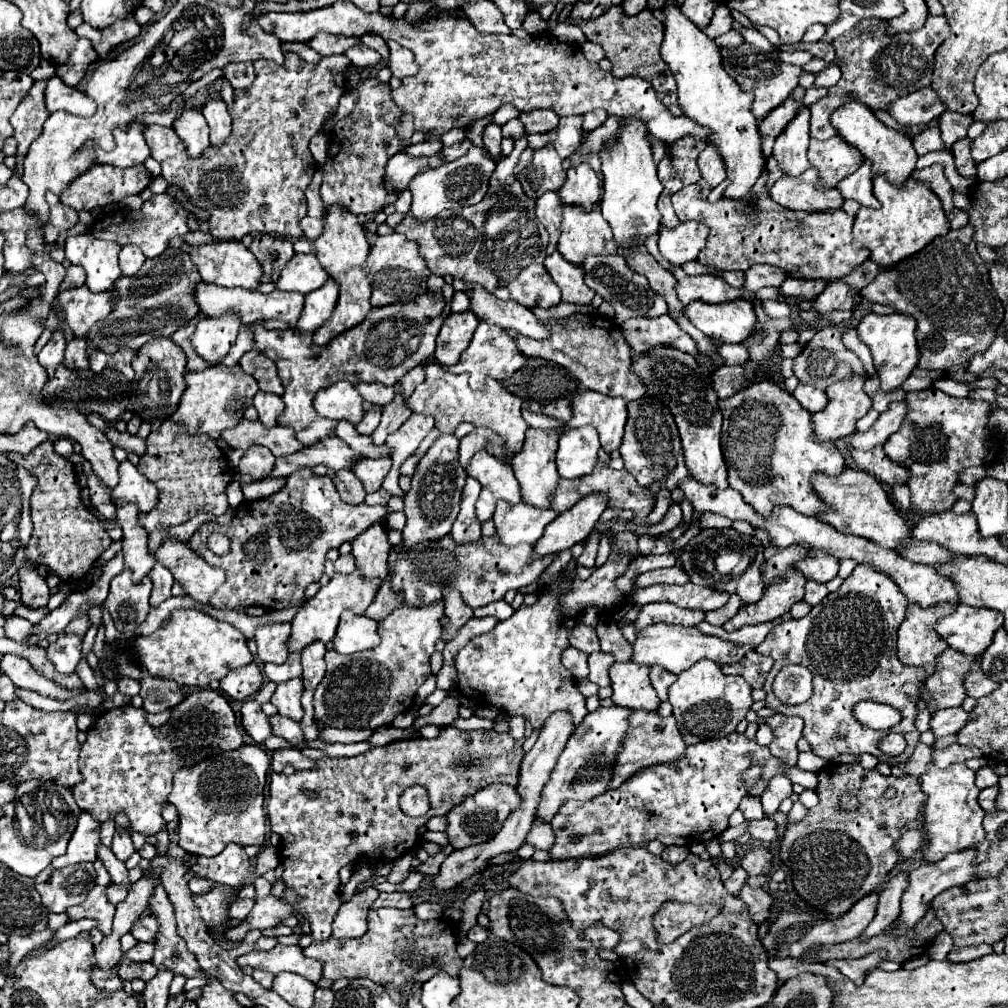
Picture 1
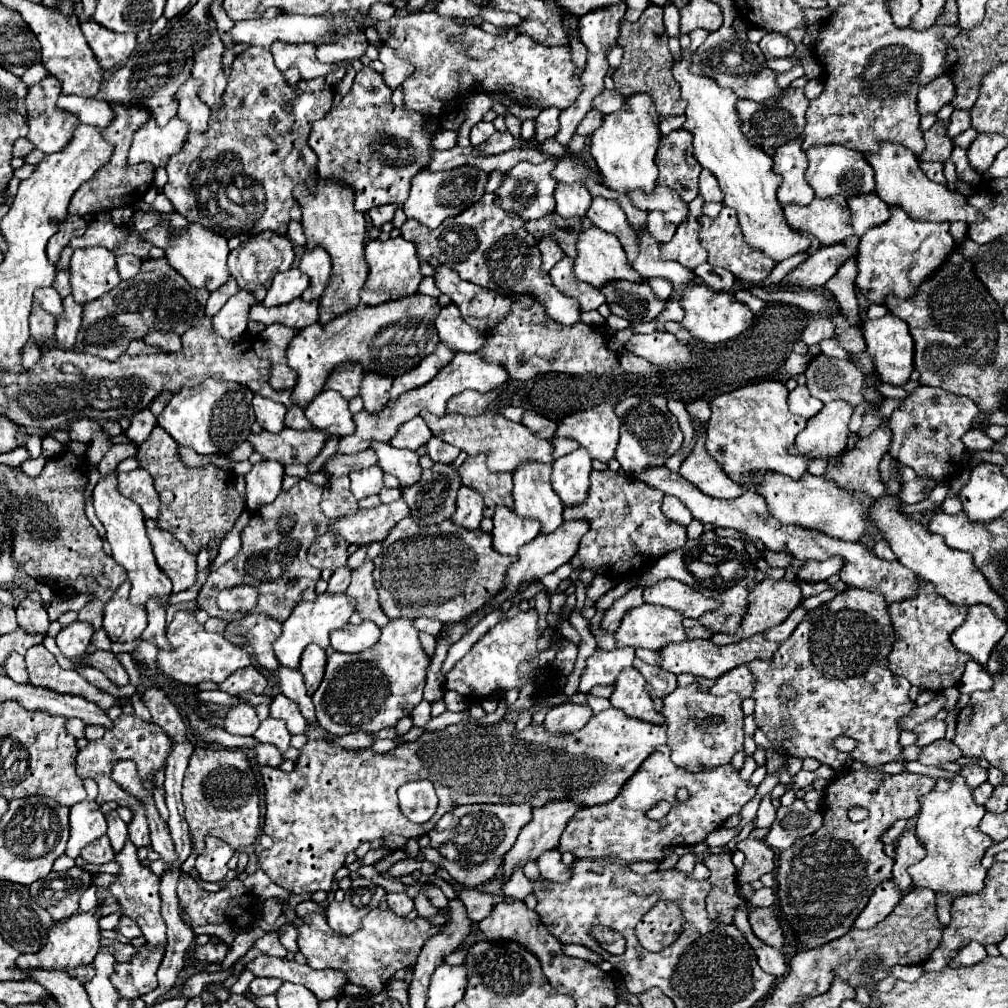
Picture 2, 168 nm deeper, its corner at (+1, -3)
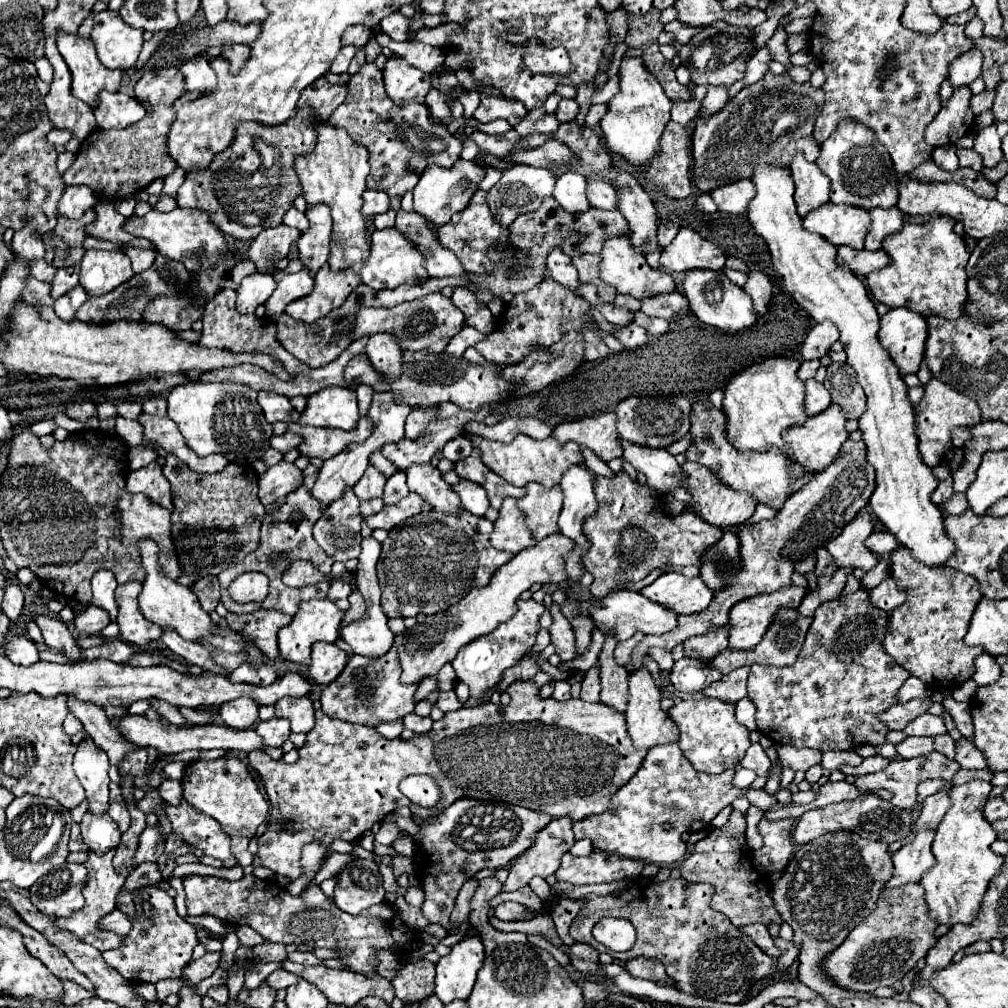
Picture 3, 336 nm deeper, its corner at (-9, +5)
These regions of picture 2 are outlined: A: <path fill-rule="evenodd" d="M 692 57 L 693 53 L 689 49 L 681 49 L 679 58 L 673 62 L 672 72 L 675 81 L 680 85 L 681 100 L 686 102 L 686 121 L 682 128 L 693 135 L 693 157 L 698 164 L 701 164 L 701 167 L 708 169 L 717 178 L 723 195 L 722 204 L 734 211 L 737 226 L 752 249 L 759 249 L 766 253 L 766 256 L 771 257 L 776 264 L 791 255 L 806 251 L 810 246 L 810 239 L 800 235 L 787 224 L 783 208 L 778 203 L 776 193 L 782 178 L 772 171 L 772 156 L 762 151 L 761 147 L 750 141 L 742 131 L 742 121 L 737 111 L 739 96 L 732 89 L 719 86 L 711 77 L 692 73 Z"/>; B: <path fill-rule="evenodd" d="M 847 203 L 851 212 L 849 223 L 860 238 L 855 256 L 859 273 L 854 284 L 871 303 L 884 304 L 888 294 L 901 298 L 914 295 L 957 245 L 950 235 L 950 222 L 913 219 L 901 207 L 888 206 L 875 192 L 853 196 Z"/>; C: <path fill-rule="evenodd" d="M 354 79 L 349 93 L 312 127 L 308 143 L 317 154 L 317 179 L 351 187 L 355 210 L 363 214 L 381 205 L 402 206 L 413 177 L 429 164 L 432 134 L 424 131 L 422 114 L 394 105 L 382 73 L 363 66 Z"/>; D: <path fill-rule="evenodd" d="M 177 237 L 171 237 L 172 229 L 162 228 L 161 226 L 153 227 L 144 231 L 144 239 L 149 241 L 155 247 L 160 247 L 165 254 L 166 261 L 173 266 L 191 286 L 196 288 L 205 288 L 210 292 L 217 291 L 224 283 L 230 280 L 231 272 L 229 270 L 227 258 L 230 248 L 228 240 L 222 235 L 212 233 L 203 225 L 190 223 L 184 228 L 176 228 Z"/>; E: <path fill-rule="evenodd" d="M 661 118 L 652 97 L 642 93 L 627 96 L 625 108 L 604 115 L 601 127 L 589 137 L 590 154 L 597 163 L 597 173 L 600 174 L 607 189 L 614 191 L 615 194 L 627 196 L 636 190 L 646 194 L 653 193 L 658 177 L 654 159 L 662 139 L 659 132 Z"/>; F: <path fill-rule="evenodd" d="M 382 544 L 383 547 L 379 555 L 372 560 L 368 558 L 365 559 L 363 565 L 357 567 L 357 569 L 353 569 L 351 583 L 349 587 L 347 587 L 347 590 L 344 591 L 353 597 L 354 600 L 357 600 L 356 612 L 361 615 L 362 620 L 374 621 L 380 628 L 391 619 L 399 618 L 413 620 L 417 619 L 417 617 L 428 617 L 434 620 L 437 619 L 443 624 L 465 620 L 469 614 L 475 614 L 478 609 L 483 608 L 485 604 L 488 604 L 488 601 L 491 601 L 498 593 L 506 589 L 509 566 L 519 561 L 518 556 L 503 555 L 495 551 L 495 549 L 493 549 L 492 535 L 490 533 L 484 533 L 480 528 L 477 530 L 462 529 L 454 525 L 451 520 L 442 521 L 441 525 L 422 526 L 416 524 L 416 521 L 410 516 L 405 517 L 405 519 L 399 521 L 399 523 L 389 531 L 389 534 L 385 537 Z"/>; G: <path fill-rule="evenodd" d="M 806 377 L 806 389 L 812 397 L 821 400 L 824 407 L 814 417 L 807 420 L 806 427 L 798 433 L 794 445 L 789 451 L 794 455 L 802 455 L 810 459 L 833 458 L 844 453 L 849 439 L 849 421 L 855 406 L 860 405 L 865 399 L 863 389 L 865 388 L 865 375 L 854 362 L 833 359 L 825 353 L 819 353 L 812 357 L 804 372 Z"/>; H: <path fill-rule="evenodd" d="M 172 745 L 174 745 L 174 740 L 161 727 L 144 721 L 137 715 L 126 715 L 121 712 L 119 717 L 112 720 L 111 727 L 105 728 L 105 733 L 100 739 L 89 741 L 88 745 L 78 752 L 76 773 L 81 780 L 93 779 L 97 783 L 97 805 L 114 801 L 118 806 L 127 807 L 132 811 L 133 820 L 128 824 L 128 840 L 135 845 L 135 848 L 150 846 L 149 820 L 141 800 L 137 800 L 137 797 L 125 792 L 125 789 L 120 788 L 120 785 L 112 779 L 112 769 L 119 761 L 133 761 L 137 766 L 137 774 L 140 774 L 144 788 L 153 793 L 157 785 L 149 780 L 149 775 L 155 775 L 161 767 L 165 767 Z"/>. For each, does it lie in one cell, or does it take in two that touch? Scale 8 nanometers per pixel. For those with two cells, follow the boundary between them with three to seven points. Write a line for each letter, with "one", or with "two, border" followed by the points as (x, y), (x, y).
A: one
B: two, border (890, 206), (888, 208), (889, 216), (882, 223), (869, 228), (860, 238)
C: one
D: one
E: one
F: two, border (372, 559), (372, 576), (378, 601), (383, 612), (390, 619)
G: two, border (824, 404), (832, 400), (843, 399), (854, 406)
H: one

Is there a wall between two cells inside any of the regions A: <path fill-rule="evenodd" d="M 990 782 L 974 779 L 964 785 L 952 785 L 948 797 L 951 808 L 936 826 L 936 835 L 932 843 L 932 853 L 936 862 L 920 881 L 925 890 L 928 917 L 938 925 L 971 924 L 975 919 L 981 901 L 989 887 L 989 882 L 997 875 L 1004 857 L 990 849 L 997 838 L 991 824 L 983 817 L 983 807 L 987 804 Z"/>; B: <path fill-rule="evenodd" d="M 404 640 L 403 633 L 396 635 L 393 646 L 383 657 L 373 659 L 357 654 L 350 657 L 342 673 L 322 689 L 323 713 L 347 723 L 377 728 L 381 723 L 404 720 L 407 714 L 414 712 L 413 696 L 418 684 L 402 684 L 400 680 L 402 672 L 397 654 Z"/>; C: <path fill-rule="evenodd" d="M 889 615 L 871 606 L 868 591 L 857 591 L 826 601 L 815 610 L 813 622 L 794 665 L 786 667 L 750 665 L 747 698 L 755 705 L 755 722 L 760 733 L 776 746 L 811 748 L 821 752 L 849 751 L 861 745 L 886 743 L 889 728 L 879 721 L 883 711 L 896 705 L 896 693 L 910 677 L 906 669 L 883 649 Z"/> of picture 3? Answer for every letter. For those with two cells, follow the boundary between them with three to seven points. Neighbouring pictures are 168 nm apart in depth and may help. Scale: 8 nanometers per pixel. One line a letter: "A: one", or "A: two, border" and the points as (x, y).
A: one
B: one
C: one

